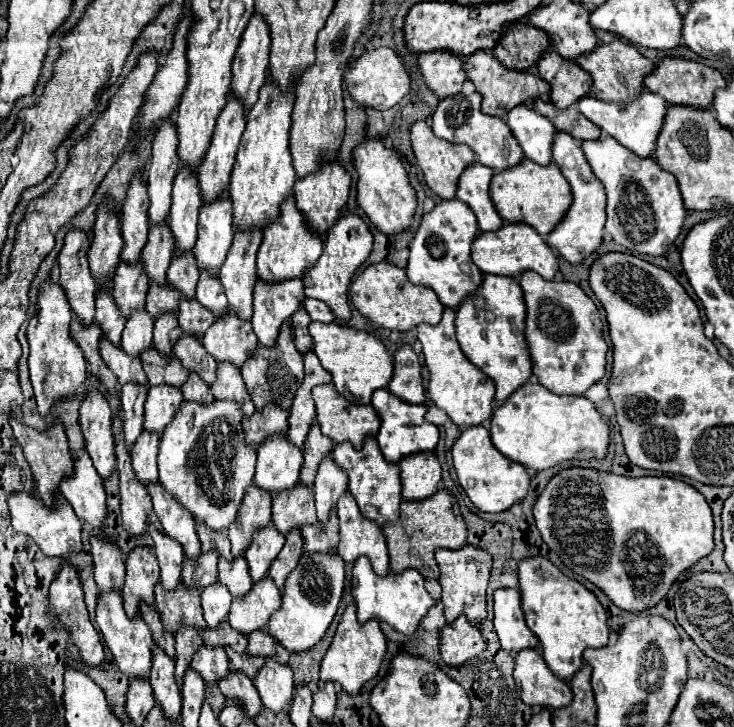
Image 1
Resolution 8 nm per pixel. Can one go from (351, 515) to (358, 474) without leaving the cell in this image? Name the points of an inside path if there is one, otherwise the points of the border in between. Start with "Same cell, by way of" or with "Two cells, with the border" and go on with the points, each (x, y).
Two cells, with the border (348, 490), (353, 494), (361, 513), (367, 519), (382, 526)

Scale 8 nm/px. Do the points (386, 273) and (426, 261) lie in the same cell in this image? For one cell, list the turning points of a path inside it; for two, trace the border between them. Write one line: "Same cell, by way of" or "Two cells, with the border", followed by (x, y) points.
Two cells, with the border (406, 268), (409, 279), (414, 284), (426, 285), (433, 289), (446, 308)

